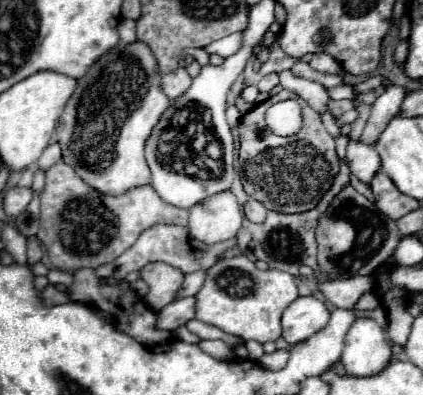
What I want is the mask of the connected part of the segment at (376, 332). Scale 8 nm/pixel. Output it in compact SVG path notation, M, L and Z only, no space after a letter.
M355 319L345 335L341 363L351 377L371 377L381 373L391 361L391 345L383 329L373 319Z

